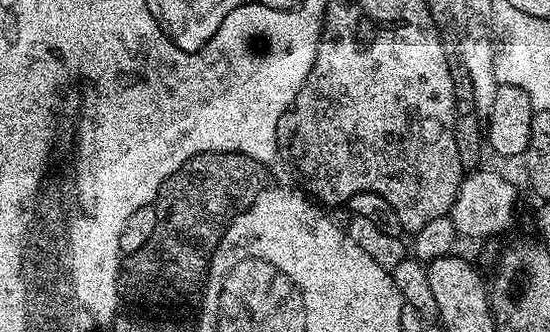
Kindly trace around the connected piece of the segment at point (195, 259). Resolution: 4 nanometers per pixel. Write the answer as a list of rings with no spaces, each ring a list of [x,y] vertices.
[[[206,152],[189,158],[161,186],[154,205],[157,230],[153,230],[153,238],[122,261],[122,295],[147,304],[179,304],[190,296],[198,297],[207,283],[207,265],[223,231],[268,187],[267,172],[268,165],[240,152]]]

